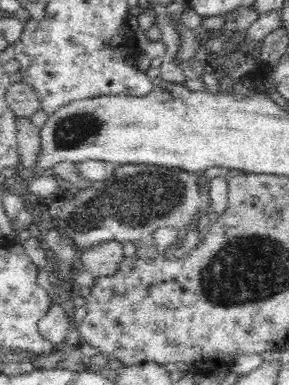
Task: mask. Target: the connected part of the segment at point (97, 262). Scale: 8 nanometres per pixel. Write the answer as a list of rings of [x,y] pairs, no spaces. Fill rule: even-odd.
[[[106,241],[83,249],[79,254],[82,269],[87,272],[93,280],[101,276],[111,276],[119,271],[119,265],[125,261],[123,242]]]

